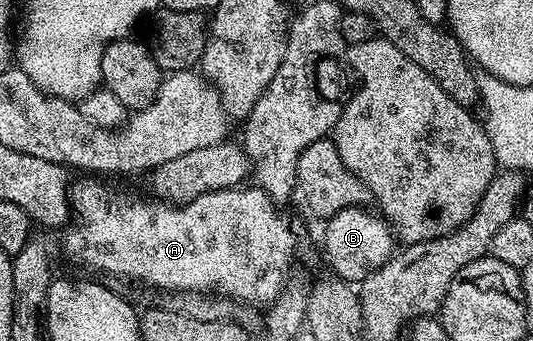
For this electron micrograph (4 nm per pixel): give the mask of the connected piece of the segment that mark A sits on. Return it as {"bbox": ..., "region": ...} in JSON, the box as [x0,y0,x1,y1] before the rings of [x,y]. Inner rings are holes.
{"bbox":[62,177,296,305],"region":[[[85,177],[77,184],[70,186],[71,197],[71,218],[62,232],[63,251],[71,259],[76,259],[79,263],[84,263],[87,267],[92,267],[95,271],[104,271],[107,275],[116,275],[119,279],[132,279],[135,283],[144,283],[147,287],[156,287],[162,293],[210,293],[216,297],[226,297],[235,300],[236,304],[243,303],[263,303],[270,305],[281,293],[282,286],[285,285],[286,275],[296,262],[295,259],[295,231],[291,228],[291,223],[282,215],[280,208],[275,204],[260,187],[254,185],[240,185],[205,193],[189,201],[188,203],[172,205],[158,197],[142,199],[139,195],[125,195],[117,193],[111,187],[106,187],[103,182],[95,177]]]}

